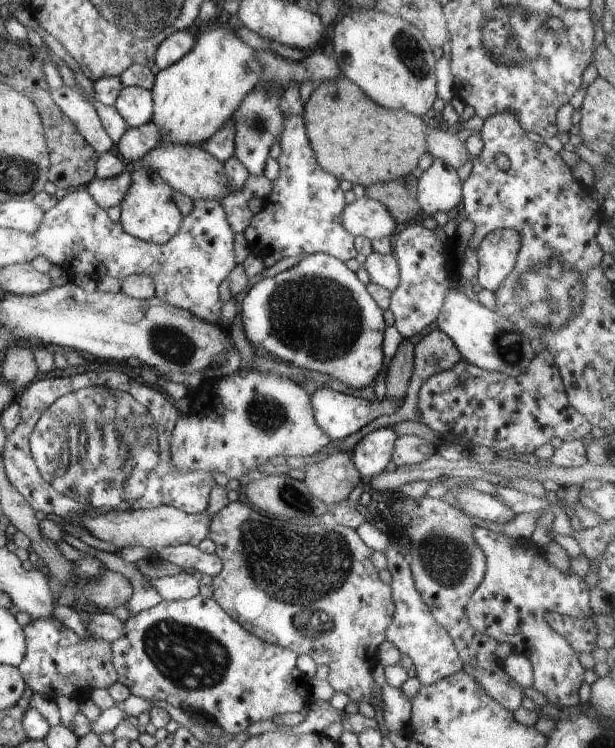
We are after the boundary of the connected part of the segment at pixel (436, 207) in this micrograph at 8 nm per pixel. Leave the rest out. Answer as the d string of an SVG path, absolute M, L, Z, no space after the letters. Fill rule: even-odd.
M435 158L417 180L417 200L424 218L434 217L438 212L452 215L462 201L462 188L457 171Z

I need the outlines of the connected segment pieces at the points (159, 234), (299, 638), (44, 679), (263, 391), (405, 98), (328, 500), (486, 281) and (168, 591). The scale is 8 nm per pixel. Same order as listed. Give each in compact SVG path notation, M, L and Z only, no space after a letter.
M132 168L130 173L132 186L120 202L119 224L124 232L144 242L158 245L168 243L181 228L180 224L184 220L172 198L174 190L152 168Z
M230 502L228 506L225 506L218 514L212 517L210 520L210 532L208 532L207 538L210 538L215 545L215 554L222 560L222 570L216 574L209 581L212 582L212 592L214 592L212 599L218 602L218 605L241 626L244 626L244 630L261 640L276 644L289 650L292 650L294 654L310 656L318 666L328 666L330 675L328 677L329 682L335 688L335 692L342 692L347 696L350 696L352 702L370 702L374 704L374 680L371 676L373 670L378 665L378 656L376 656L376 650L382 642L387 641L386 628L390 626L392 622L392 616L394 616L395 607L392 601L392 588L388 584L384 584L380 580L378 574L379 570L372 563L372 554L374 550L368 548L368 546L360 539L360 536L356 533L356 530L352 528L338 525L333 521L321 522L309 526L301 522L287 521L286 519L280 519L276 515L264 516L262 512L246 506L244 503Z
M52 618L33 619L30 624L22 627L22 631L26 653L17 670L33 693L53 698L68 692L82 701L89 698L94 689L108 689L118 681L110 643L94 640L90 636L82 638Z
M240 367L230 376L216 374L208 378L206 384L200 384L194 389L190 398L190 412L181 414L178 418L170 446L170 458L172 458L170 466L172 470L178 472L204 470L211 473L216 470L222 472L228 479L238 481L240 476L247 474L247 470L260 466L269 458L312 456L332 442L315 422L311 396L308 392L294 380L280 376L274 371L259 372Z
M371 9L346 14L333 26L329 37L338 66L375 104L428 118L437 96L436 58L416 26L402 18Z
M348 451L332 453L318 464L308 465L303 482L308 491L328 508L346 502L360 481Z
M513 229L490 232L478 246L480 269L475 281L478 289L495 292L515 268L521 248L521 234Z
M184 572L176 576L148 578L150 588L154 588L163 601L189 600L199 595L199 589L204 581Z

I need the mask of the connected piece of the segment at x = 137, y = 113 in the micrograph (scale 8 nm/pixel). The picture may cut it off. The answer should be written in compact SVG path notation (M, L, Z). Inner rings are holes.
M124 87L113 105L129 128L137 128L152 120L152 92L139 87Z

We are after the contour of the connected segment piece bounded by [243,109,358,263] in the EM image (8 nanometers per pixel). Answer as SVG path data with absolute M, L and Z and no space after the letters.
M284 109L284 128L280 132L282 154L276 158L280 175L272 181L268 196L262 196L263 208L252 216L244 238L254 255L267 256L280 252L284 259L302 254L324 253L346 263L355 259L357 251L352 237L340 222L342 210L347 206L345 193L340 190L340 180L325 172L310 148L304 126L303 112L290 114Z

